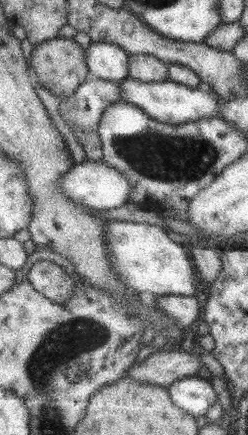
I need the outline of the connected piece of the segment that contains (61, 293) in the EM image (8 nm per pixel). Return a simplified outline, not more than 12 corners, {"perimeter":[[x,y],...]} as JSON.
{"perimeter":[[49,261],[35,262],[30,285],[61,304],[73,296],[72,278]]}

